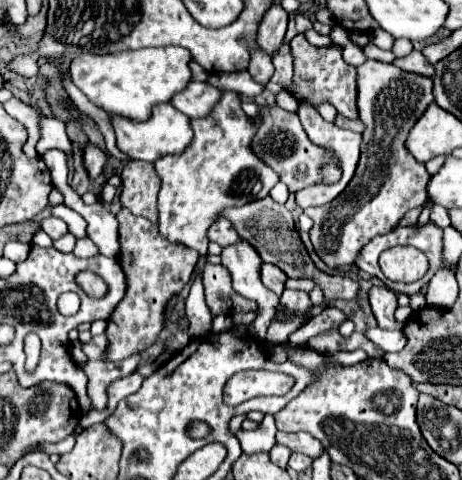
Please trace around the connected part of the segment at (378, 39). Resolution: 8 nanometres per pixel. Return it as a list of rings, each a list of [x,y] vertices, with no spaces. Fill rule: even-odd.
[[[381,28],[369,30],[369,32],[367,32],[367,36],[369,36],[369,40],[371,40],[375,46],[379,46],[379,48],[391,50],[391,46],[393,46],[393,36],[391,36],[391,34],[387,34],[387,32],[385,32],[385,30],[381,30]]]

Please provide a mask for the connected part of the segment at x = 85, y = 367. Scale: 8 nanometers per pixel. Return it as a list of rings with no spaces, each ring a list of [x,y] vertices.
[[[131,354],[131,358],[125,358],[121,362],[105,362],[105,360],[87,360],[79,364],[79,368],[89,378],[87,382],[87,394],[93,402],[95,410],[105,410],[107,406],[107,386],[123,376],[129,376],[139,366],[143,354]]]

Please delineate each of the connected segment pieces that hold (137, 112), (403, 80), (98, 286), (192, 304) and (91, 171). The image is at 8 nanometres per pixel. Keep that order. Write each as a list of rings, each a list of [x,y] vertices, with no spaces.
[[[179,46],[127,50],[101,56],[79,54],[71,62],[69,76],[95,106],[125,118],[147,120],[153,106],[169,102],[173,94],[181,92],[187,86],[191,80],[191,70],[187,66],[189,62],[191,54]]]
[[[367,60],[365,64],[361,64],[357,68],[357,106],[359,106],[359,118],[365,124],[363,142],[361,142],[361,160],[357,164],[353,180],[349,182],[347,190],[343,190],[343,194],[339,194],[339,198],[335,198],[327,206],[305,210],[305,214],[313,220],[313,228],[309,232],[313,248],[329,268],[339,268],[339,266],[353,264],[359,250],[371,238],[375,238],[377,234],[391,232],[399,224],[399,220],[405,216],[407,210],[423,206],[427,202],[425,186],[427,186],[431,176],[425,170],[425,164],[417,162],[407,152],[405,138],[407,138],[411,126],[427,110],[427,106],[435,102],[431,90],[433,90],[433,80],[431,78],[423,78],[421,74],[407,74],[403,70],[393,70],[393,64]]]
[[[82,271],[76,275],[75,282],[83,289],[85,294],[91,294],[93,298],[101,298],[107,292],[107,284],[103,284],[101,278],[94,273]]]
[[[201,274],[193,280],[191,284],[191,292],[185,300],[185,312],[187,312],[187,318],[189,318],[189,336],[191,338],[205,338],[209,332],[211,332],[211,312],[205,304],[205,298],[203,298],[203,282],[201,282]]]
[[[93,144],[83,146],[83,164],[85,164],[85,170],[91,180],[95,180],[101,174],[105,162],[107,162],[107,156],[97,146],[93,146]]]

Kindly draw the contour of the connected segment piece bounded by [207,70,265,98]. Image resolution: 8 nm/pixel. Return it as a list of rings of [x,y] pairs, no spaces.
[[[247,70],[235,74],[211,74],[207,78],[207,83],[222,91],[239,92],[241,96],[247,98],[255,98],[265,90],[265,84],[255,82]]]

